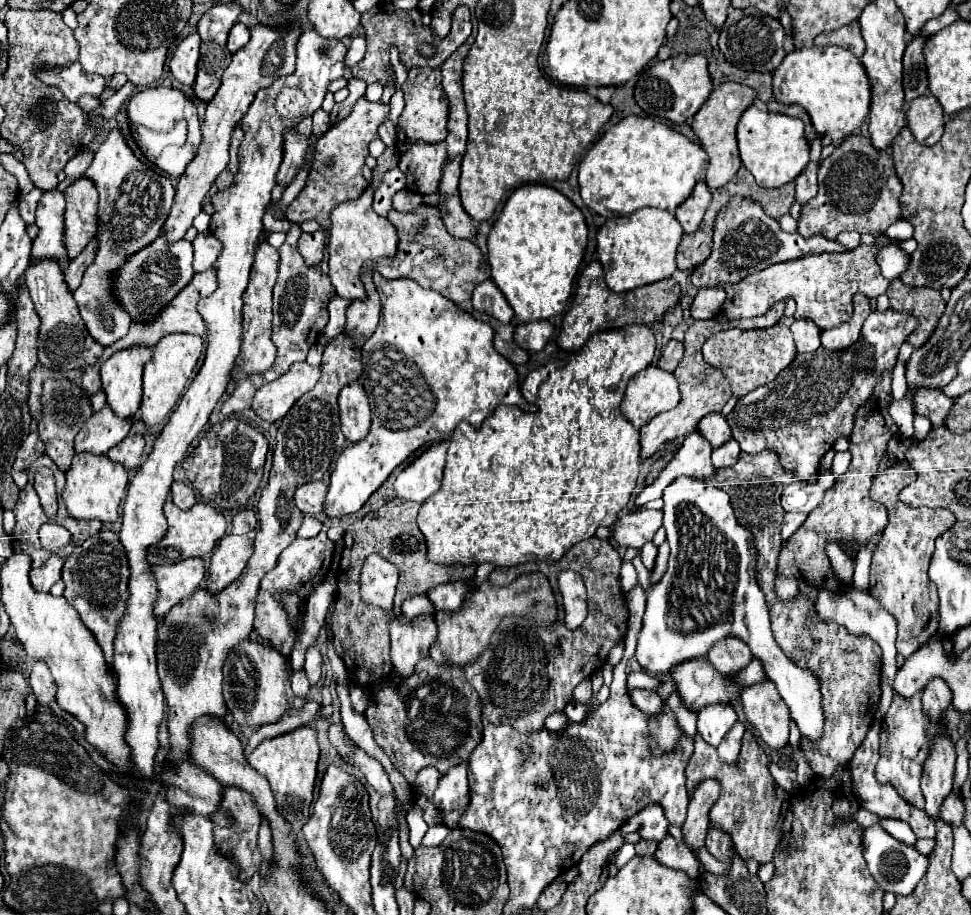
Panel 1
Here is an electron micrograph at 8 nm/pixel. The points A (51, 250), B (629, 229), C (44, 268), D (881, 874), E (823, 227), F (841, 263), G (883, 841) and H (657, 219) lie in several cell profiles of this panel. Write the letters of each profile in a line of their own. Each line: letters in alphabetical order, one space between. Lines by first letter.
A
B H
C
D G
E
F

